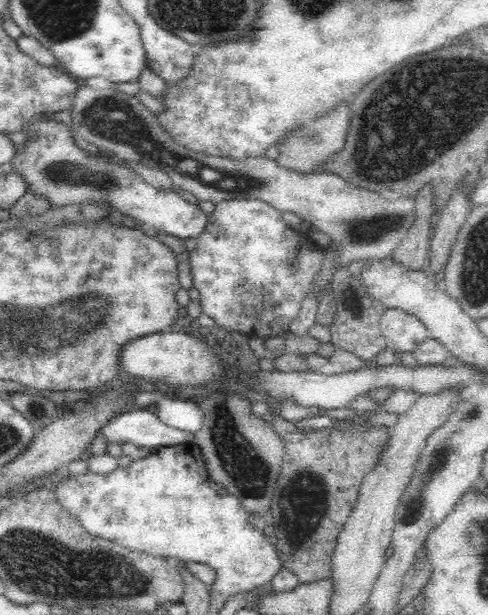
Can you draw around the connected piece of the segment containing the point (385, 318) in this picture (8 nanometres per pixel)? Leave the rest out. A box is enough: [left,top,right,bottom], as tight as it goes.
[380,308,431,352]

